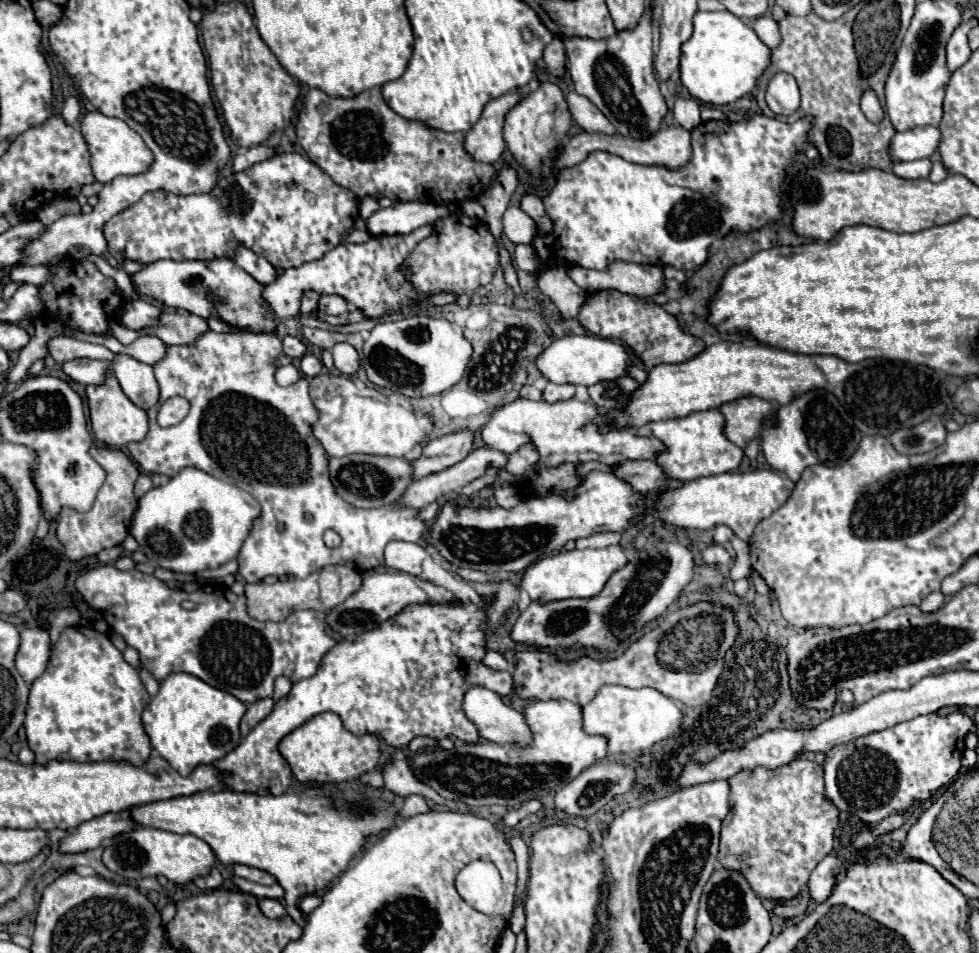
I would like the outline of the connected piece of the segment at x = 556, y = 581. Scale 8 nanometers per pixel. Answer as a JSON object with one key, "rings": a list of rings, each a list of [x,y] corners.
{"rings":[[[610,545],[604,549],[572,549],[572,551],[560,551],[556,555],[544,557],[530,565],[520,581],[520,587],[530,595],[536,603],[550,603],[570,597],[594,597],[600,593],[608,581],[608,577],[622,569],[628,563],[622,547]]]}

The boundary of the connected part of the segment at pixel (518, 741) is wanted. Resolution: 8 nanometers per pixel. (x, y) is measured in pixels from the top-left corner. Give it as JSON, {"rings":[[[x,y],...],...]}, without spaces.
{"rings":[[[472,687],[466,697],[464,697],[464,713],[468,719],[472,719],[480,731],[480,737],[486,741],[492,741],[496,745],[518,745],[518,747],[528,747],[532,743],[532,731],[526,725],[524,713],[516,711],[510,705],[504,705],[502,699],[492,693],[490,689],[484,687]]]}

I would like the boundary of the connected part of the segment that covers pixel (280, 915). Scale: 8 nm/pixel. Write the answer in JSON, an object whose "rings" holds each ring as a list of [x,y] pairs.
{"rings":[[[260,899],[260,909],[270,919],[284,919],[288,915],[286,907],[276,899]]]}

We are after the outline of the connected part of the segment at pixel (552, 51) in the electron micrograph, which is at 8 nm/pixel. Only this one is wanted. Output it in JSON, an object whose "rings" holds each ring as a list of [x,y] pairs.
{"rings":[[[554,39],[546,49],[544,49],[544,63],[550,75],[564,79],[566,67],[564,67],[564,47],[562,47],[562,39]]]}

